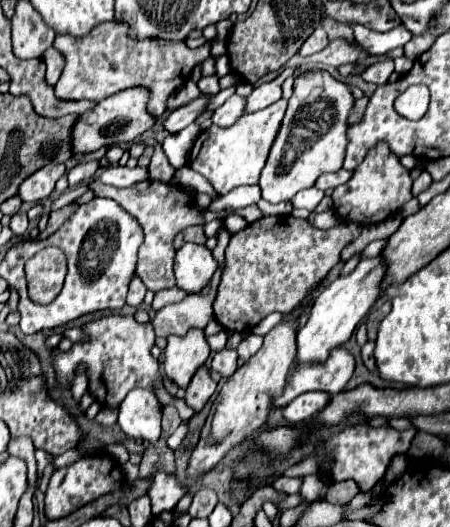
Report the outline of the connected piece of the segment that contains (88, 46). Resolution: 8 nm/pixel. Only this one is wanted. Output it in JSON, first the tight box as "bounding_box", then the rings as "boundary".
{"bounding_box":[53,22,209,118],"boundary":[[[115,22],[97,24],[87,36],[61,34],[55,38],[53,46],[65,56],[63,74],[55,86],[55,96],[59,100],[91,100],[99,102],[115,92],[143,86],[149,90],[147,112],[159,118],[167,112],[167,98],[189,80],[195,64],[207,60],[209,44],[201,48],[187,48],[185,42],[167,40],[127,40],[123,28]]]}

